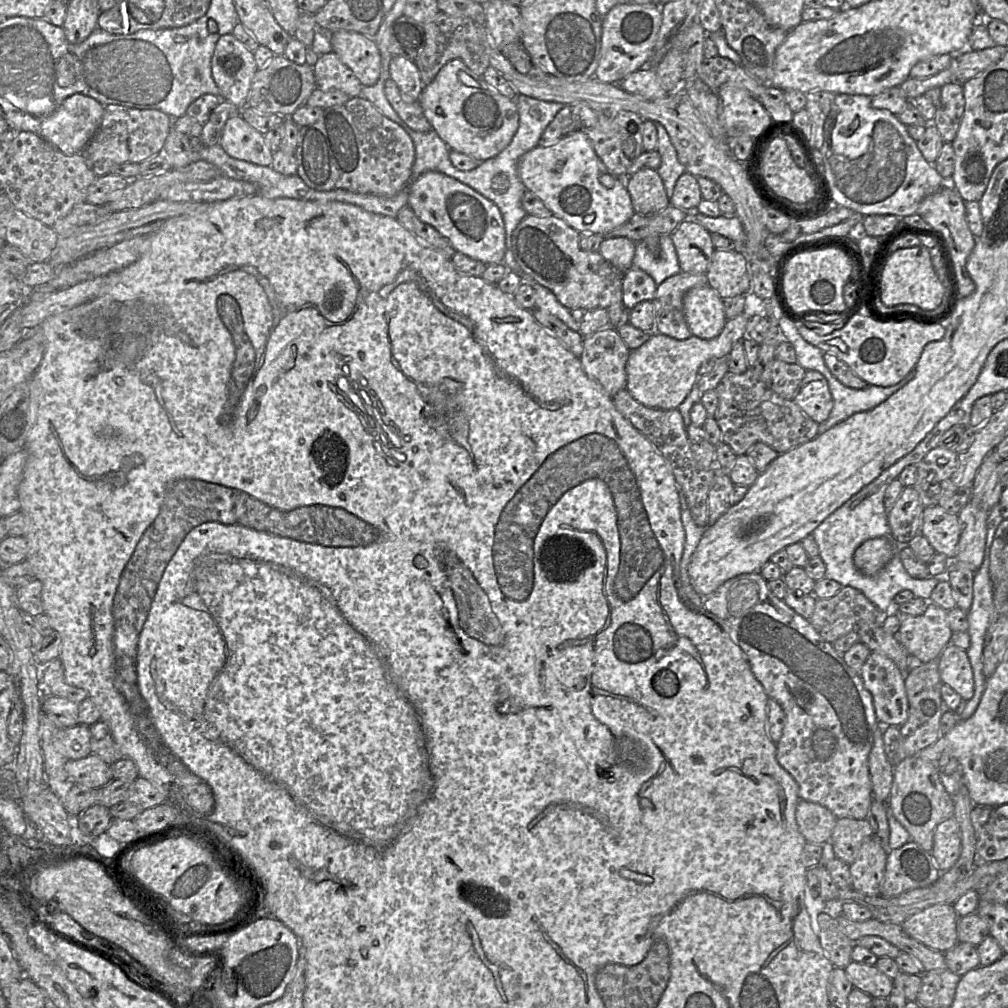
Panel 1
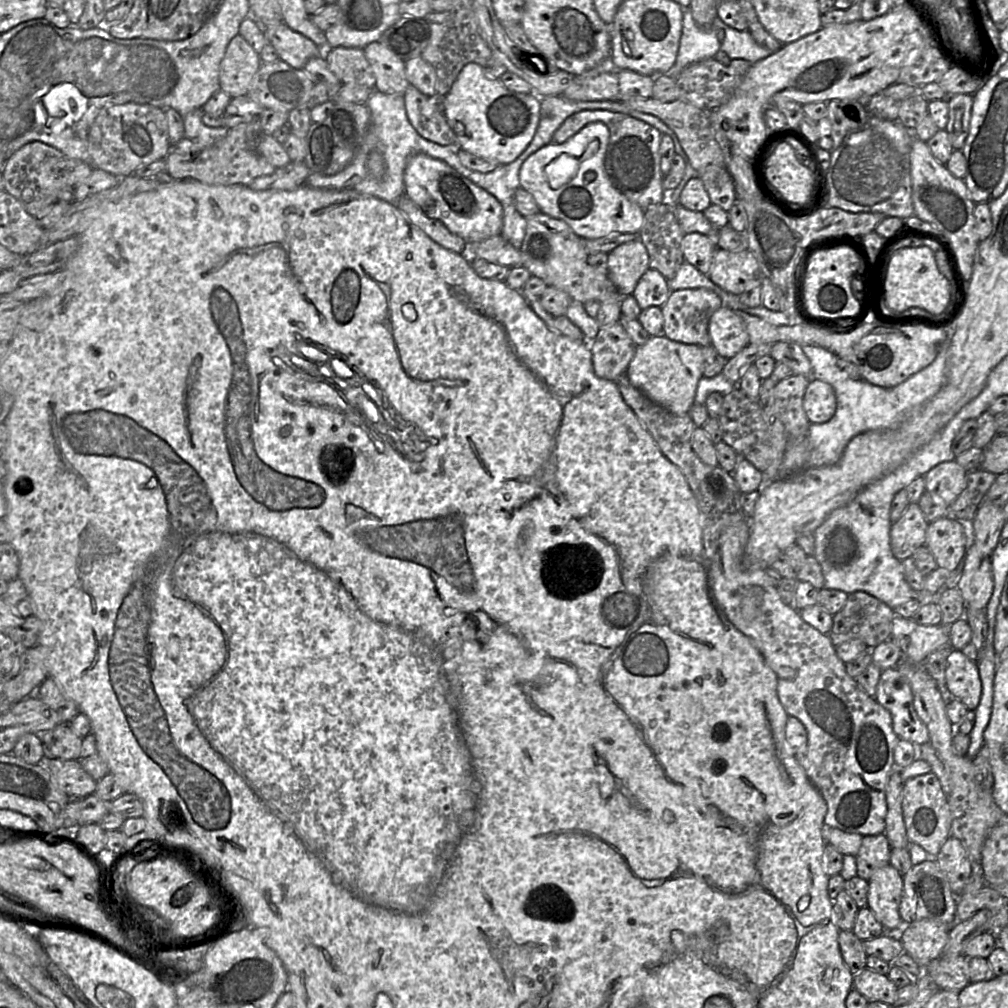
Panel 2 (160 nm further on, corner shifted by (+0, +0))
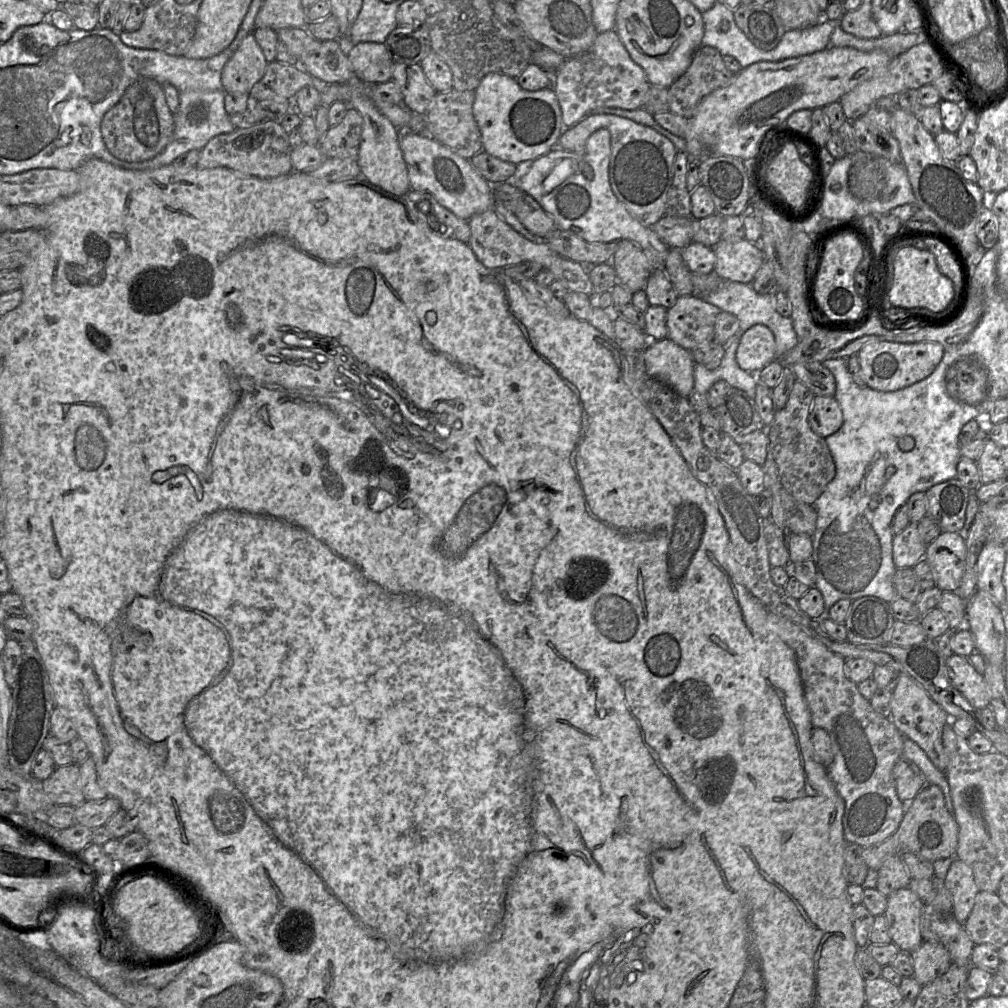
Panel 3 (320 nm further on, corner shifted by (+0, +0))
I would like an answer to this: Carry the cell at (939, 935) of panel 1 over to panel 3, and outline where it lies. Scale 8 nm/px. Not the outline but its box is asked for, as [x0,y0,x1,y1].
[910,941,952,986]

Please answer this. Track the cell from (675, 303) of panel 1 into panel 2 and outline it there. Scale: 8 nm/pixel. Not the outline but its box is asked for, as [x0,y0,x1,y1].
[661,289,722,345]

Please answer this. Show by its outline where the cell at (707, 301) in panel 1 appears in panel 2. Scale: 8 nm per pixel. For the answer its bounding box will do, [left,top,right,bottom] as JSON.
[709,306,750,359]

